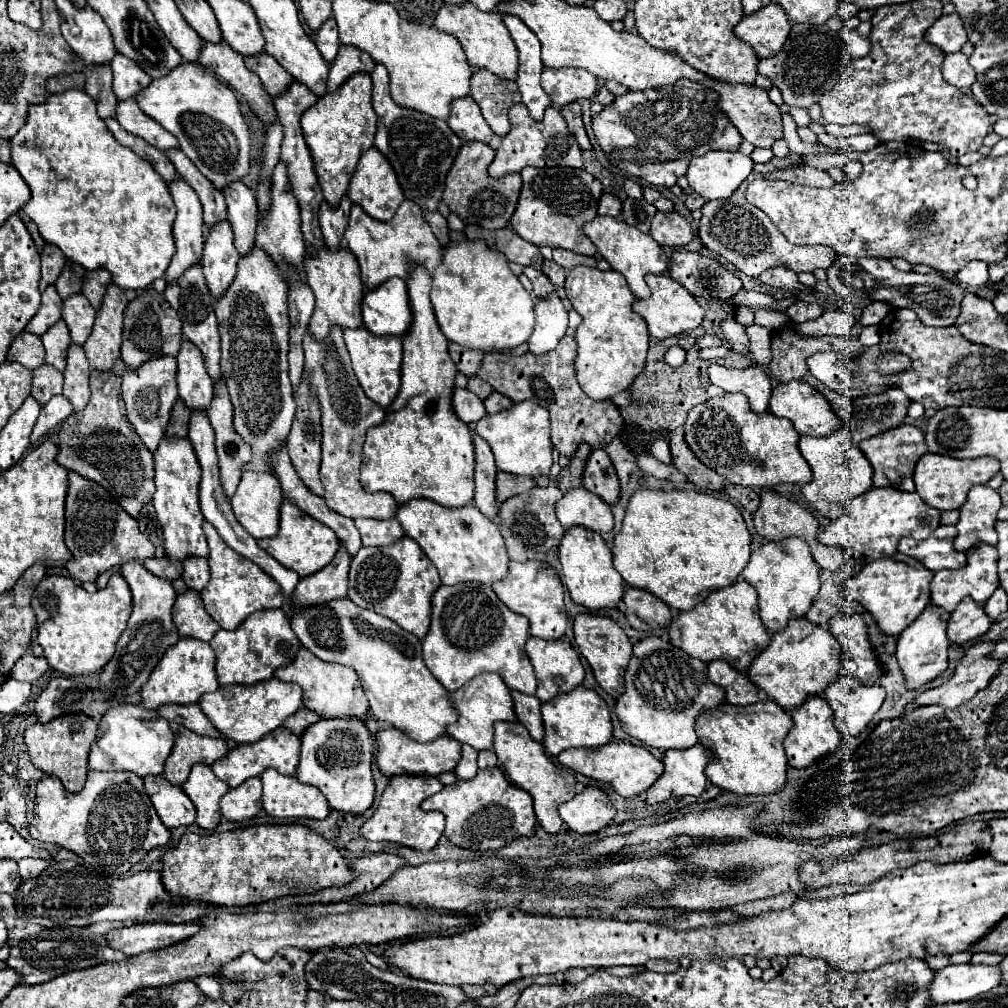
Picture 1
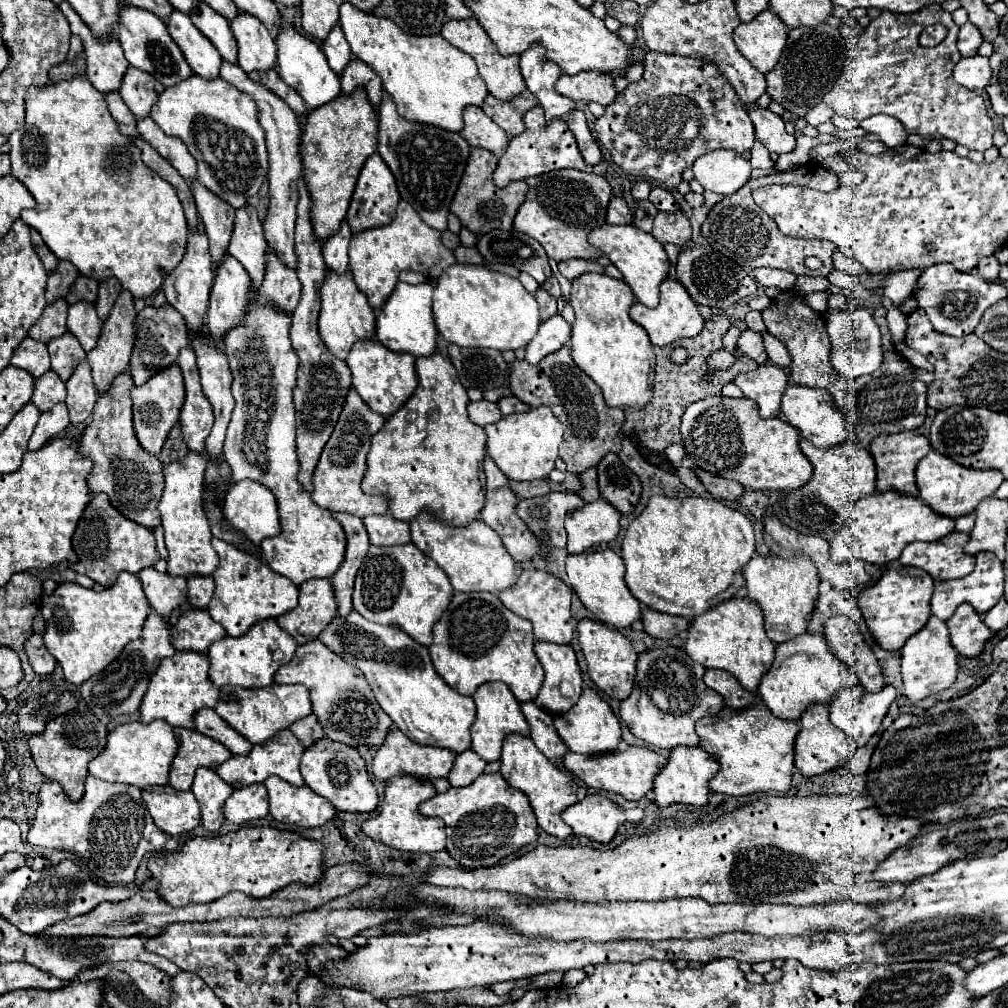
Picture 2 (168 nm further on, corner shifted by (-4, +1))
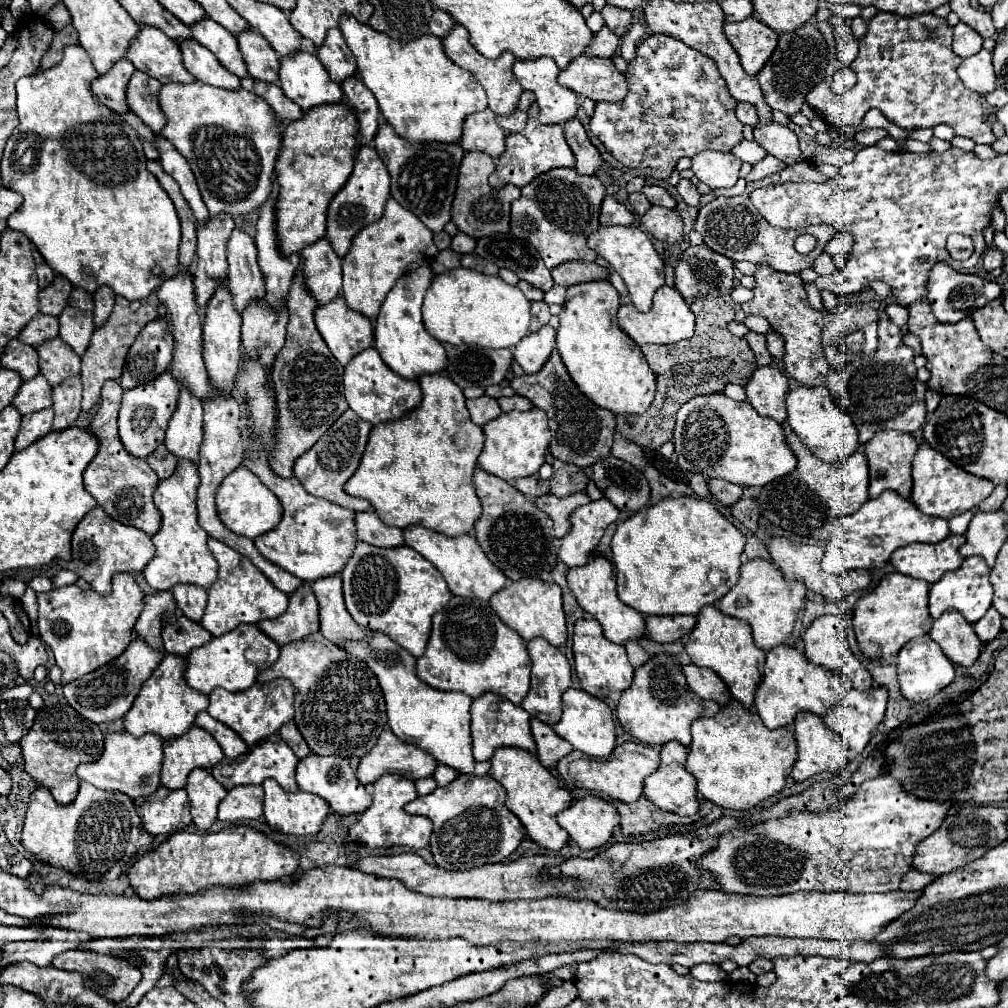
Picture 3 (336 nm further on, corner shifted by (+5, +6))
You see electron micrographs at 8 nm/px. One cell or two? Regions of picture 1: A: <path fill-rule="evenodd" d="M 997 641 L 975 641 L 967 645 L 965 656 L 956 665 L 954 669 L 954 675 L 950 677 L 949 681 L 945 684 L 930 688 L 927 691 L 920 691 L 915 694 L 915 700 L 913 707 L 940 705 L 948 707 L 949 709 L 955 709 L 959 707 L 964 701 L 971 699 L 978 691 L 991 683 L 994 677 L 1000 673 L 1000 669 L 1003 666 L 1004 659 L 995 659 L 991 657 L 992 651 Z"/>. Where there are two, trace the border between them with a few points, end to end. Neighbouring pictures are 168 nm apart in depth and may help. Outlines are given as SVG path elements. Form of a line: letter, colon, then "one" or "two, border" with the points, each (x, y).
A: one

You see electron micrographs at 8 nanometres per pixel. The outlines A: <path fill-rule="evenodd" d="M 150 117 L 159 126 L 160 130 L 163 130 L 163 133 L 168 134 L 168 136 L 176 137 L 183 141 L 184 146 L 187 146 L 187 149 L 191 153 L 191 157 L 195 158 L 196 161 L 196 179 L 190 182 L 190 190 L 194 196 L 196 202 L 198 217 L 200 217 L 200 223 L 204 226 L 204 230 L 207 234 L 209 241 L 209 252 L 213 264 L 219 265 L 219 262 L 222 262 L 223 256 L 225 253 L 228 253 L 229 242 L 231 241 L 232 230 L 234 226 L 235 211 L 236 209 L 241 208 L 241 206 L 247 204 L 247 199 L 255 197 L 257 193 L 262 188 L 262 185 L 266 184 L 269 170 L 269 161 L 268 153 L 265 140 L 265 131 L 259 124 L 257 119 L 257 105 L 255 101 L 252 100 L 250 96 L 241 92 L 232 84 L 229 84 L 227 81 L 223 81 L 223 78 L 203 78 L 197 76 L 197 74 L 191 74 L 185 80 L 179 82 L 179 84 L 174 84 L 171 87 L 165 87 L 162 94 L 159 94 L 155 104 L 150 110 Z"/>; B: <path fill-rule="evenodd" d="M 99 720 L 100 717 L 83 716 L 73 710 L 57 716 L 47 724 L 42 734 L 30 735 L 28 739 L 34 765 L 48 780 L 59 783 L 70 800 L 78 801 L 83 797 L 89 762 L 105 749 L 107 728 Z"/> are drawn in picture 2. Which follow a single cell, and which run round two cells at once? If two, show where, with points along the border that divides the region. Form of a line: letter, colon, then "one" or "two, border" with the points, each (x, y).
A: two, border (195, 179), (222, 200), (236, 208)
B: one

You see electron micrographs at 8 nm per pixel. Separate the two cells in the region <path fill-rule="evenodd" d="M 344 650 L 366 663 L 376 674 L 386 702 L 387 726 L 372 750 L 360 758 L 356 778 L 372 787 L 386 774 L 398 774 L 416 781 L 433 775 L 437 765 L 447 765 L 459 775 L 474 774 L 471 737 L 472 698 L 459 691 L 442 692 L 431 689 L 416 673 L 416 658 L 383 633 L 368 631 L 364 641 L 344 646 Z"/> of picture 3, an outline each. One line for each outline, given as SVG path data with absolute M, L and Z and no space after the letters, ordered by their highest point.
M368 631L364 641L357 641L344 646L344 650L355 655L358 660L366 663L376 674L383 697L386 702L387 726L399 737L400 741L416 745L424 752L430 753L438 764L447 765L458 771L459 775L474 774L476 760L473 757L473 743L471 737L471 703L472 698L459 691L442 692L431 689L421 681L416 673L416 658L408 650L394 643L391 637L383 633Z
M389 727L382 731L372 750L360 758L359 763L355 773L356 778L358 778L359 783L369 788L372 787L379 777L386 774L403 775L403 777L410 778L410 780L414 781L425 779L433 775L434 770L439 765L430 753L424 752L424 750L419 749L416 745L410 745L410 743L400 741L399 737L394 735Z

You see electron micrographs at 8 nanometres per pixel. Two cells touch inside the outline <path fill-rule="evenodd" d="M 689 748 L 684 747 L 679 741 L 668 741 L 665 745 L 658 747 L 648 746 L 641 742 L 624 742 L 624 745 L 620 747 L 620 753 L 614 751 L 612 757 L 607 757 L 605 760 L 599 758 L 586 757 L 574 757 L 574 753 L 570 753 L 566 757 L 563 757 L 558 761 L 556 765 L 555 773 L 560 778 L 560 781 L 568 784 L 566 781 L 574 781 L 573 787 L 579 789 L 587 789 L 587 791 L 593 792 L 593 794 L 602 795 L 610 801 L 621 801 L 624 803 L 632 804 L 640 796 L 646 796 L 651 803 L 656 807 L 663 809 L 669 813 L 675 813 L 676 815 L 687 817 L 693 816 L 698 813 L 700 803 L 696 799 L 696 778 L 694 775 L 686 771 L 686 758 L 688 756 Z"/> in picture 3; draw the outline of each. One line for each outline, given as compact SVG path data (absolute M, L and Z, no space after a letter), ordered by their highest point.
M624 742L620 747L620 753L614 751L612 757L607 757L605 760L599 758L574 757L574 753L570 753L558 761L555 773L560 778L560 781L568 784L566 781L574 781L573 787L579 789L587 789L593 794L602 795L610 801L621 801L632 804L640 796L643 796L644 781L656 772L660 765L660 754L658 749L653 746L648 746L641 742Z
M668 741L665 745L658 747L660 765L657 771L644 781L643 789L643 796L646 796L656 807L682 817L696 815L700 808L700 803L696 799L696 778L686 771L688 750L689 748L684 747L679 741Z

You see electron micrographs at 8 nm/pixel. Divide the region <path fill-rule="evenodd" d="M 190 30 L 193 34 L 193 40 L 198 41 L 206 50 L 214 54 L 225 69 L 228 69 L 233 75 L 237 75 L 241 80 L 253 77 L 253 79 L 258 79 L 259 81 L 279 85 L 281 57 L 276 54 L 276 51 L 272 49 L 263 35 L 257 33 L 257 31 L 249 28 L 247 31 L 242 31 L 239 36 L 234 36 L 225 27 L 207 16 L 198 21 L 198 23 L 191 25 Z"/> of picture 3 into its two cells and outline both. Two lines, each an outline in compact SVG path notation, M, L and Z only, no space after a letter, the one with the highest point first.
M205 17L190 26L193 40L198 41L206 50L215 55L220 64L241 80L248 78L246 62L237 43L237 36L210 17Z
M249 28L237 36L237 43L246 62L249 77L279 85L281 57L276 54L263 35Z

